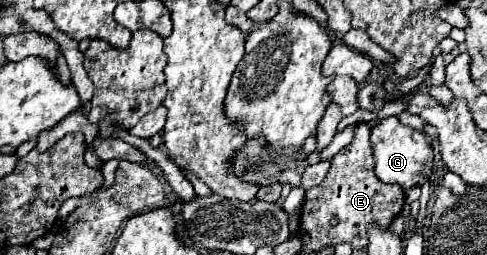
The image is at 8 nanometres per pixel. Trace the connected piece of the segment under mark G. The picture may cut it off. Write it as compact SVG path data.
M397 116L383 118L371 132L373 152L375 152L375 174L385 184L399 184L403 190L423 186L427 176L427 166L433 160L433 148L419 130L403 126Z

